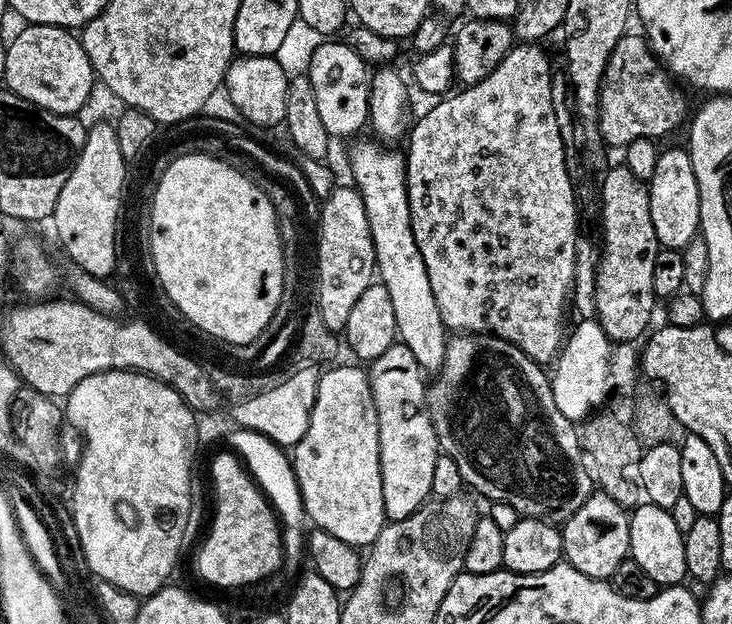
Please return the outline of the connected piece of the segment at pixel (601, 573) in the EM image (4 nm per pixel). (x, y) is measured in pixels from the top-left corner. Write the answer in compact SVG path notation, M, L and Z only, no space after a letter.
M599 490L578 506L573 516L569 516L562 524L564 538L563 559L573 564L582 574L592 580L608 580L618 570L622 561L629 559L630 553L630 522L629 513L614 498Z

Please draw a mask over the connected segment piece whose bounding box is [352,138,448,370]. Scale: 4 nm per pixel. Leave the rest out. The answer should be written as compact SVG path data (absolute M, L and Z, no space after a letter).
M369 139L352 148L352 176L356 179L354 187L366 206L378 280L390 294L399 343L405 344L410 354L418 358L421 368L435 370L444 361L448 340L438 302L434 302L434 290L430 290L426 262L422 262L422 254L414 242L414 230L410 226L406 156L403 151L395 152L394 147Z

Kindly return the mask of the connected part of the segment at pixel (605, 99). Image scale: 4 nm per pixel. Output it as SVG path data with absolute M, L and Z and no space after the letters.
M625 34L618 46L614 46L610 62L604 71L600 87L600 138L605 145L623 149L635 139L659 138L672 132L684 120L684 100L675 88L673 77L652 51L649 41L643 35Z

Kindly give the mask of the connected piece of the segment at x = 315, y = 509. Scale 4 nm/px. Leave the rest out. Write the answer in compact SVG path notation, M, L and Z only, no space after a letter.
M331 368L321 375L316 387L316 402L308 419L306 434L302 434L300 441L291 449L292 472L300 487L303 515L309 516L319 531L334 534L334 538L342 538L342 542L353 546L371 546L386 523L382 502L378 410L372 397L372 381L365 369L363 372L360 368Z

